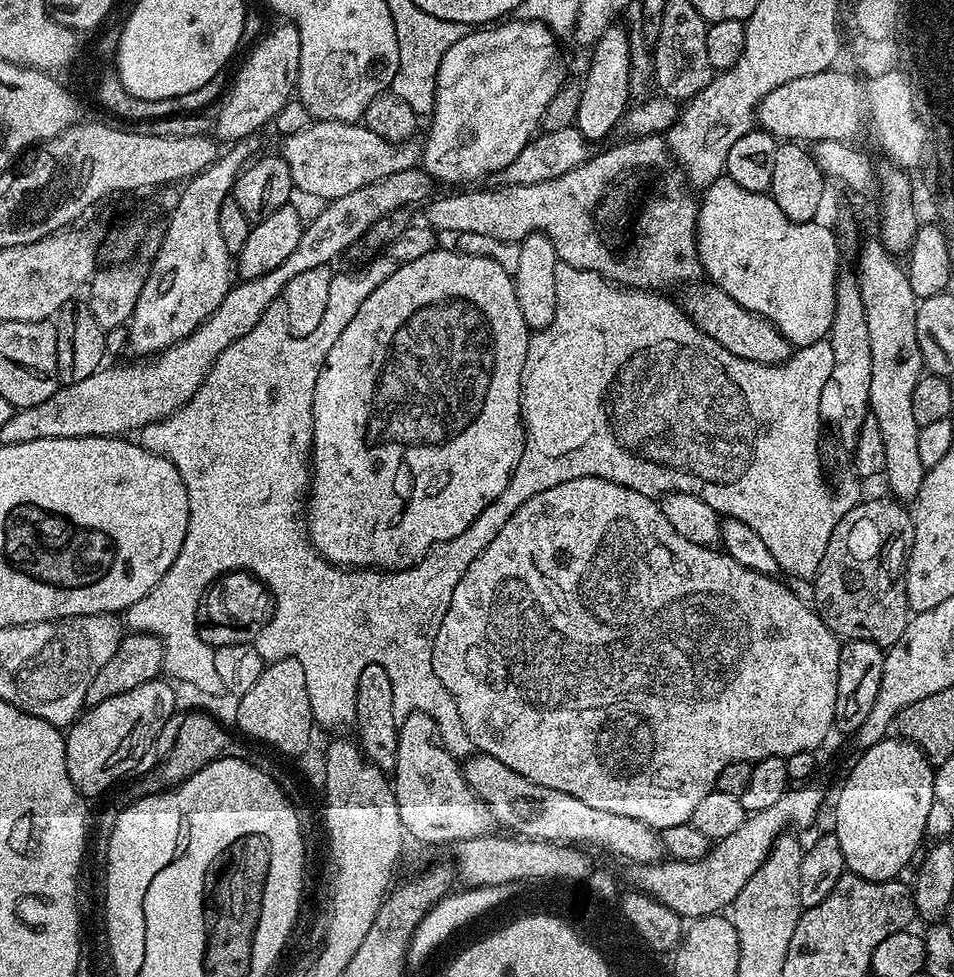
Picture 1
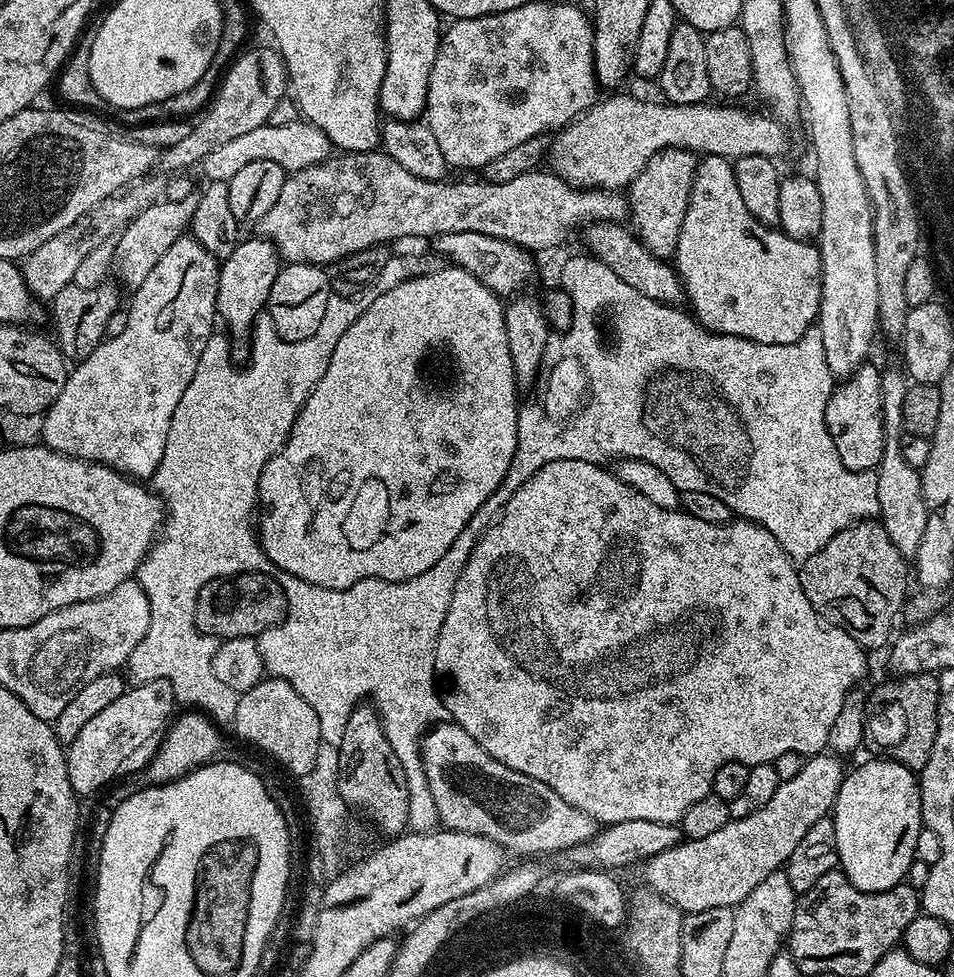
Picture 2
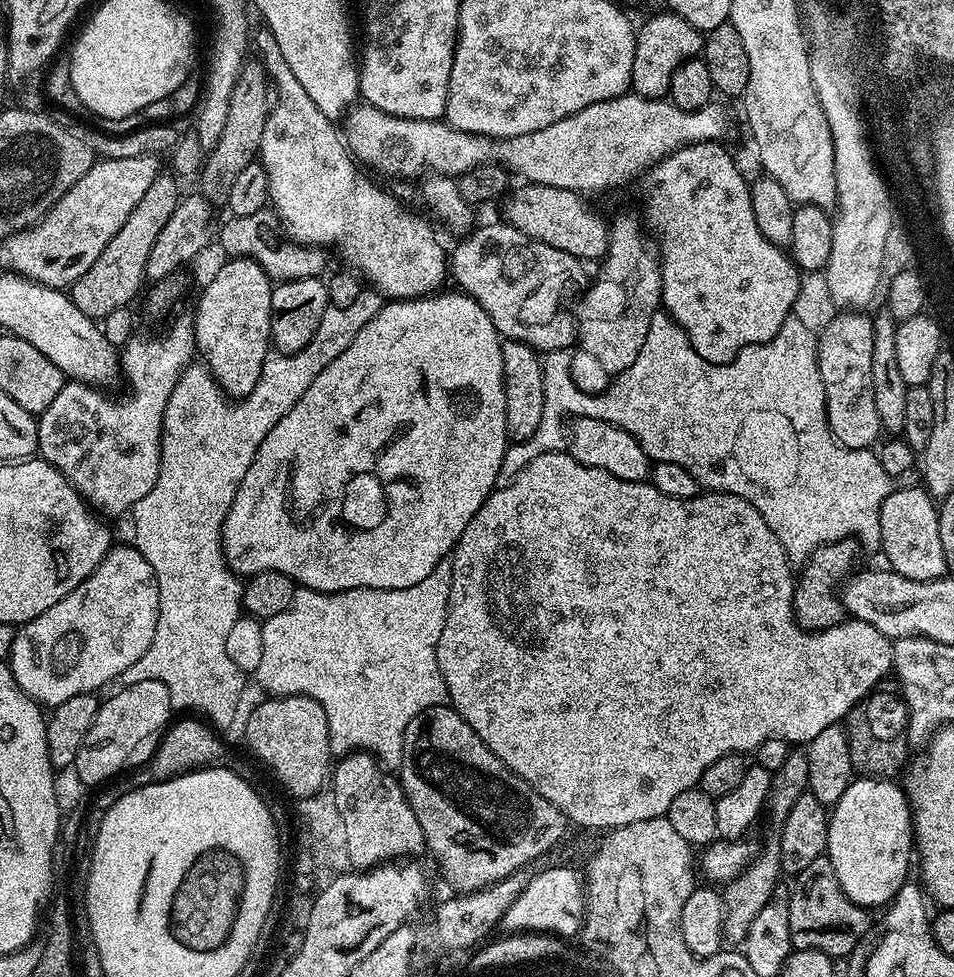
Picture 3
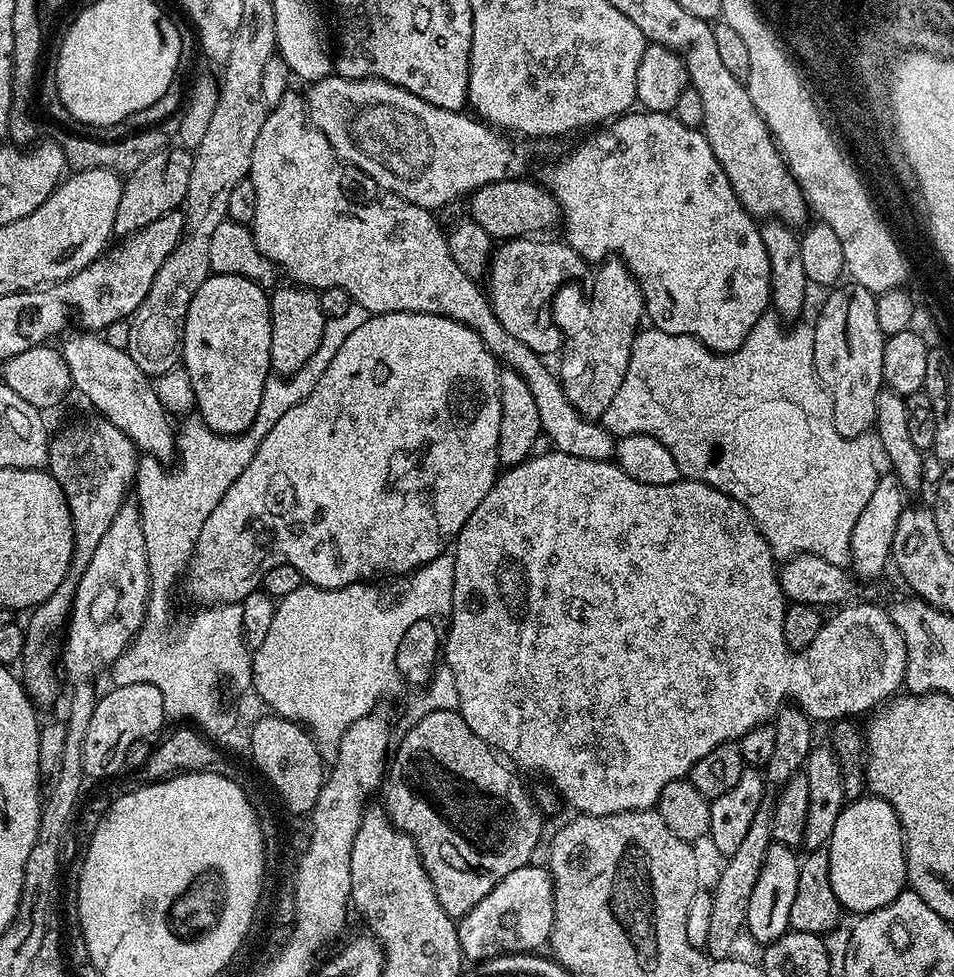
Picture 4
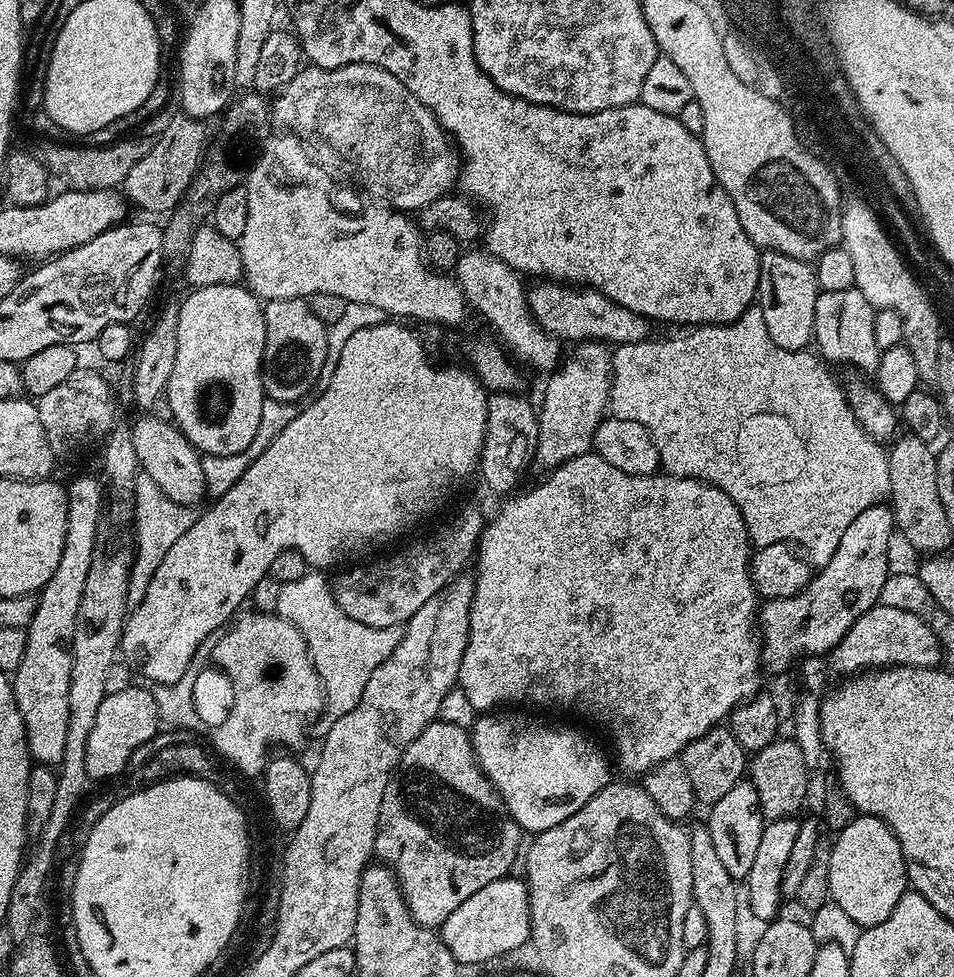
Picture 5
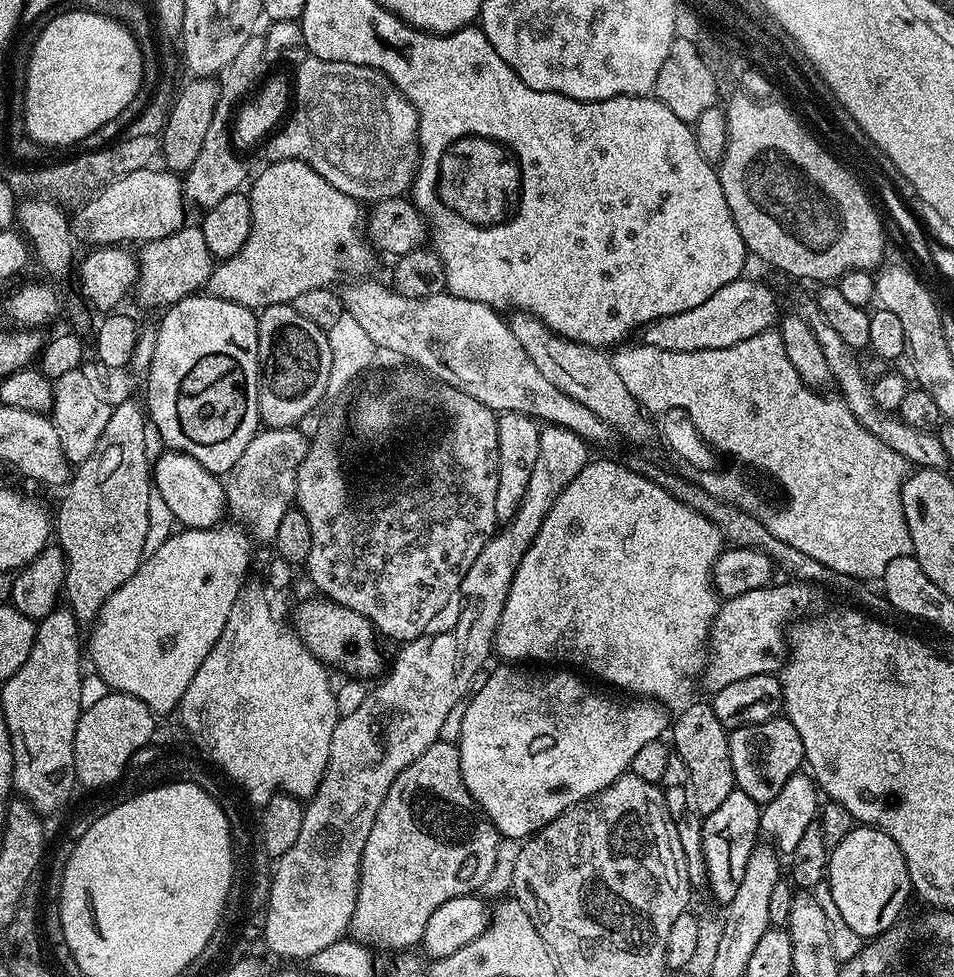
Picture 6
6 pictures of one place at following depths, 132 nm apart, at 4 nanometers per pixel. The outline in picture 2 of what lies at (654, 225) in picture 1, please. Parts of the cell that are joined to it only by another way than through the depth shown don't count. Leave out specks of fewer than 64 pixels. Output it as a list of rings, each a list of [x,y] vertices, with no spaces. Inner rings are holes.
[[[383,150],[332,154],[329,155],[323,164],[315,164],[309,168],[303,168],[297,172],[285,175],[282,182],[282,191],[279,192],[278,199],[274,202],[274,207],[267,214],[262,214],[262,218],[255,224],[254,228],[255,231],[260,231],[257,233],[263,239],[269,240],[276,247],[276,253],[280,256],[281,261],[289,264],[319,264],[327,266],[338,262],[342,258],[346,258],[350,254],[354,254],[358,250],[373,248],[376,244],[388,244],[393,242],[392,240],[404,240],[407,236],[429,236],[429,238],[435,238],[442,234],[458,234],[459,232],[477,232],[478,234],[486,234],[490,238],[502,238],[503,240],[514,242],[519,248],[526,248],[533,254],[539,254],[539,252],[546,251],[547,248],[556,248],[559,244],[566,243],[571,238],[572,231],[579,224],[587,226],[589,224],[596,224],[600,220],[620,222],[628,216],[628,201],[619,191],[606,188],[574,188],[551,170],[537,170],[527,172],[526,174],[518,174],[518,178],[513,178],[511,182],[502,182],[501,184],[490,184],[487,182],[471,184],[468,180],[460,180],[457,184],[448,183],[438,180],[424,180],[420,176],[410,174],[410,170],[405,170],[403,166],[398,166],[398,162],[394,162],[394,158]]]

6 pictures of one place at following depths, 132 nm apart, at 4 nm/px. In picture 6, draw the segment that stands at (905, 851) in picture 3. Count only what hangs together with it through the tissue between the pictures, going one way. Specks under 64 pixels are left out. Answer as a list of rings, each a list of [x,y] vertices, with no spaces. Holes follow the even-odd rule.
[[[856,826],[838,846],[831,849],[828,858],[826,883],[838,905],[838,914],[854,934],[865,938],[881,936],[897,923],[900,911],[913,895],[910,874],[902,858],[902,850],[880,828]]]

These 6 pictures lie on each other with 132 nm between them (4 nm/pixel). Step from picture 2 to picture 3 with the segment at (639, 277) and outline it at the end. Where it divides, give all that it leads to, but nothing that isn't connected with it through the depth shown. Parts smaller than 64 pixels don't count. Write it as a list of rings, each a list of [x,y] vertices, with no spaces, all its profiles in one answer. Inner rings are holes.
[[[531,182],[521,185],[521,188],[513,187],[503,201],[503,219],[509,228],[517,228],[531,240],[546,242],[546,246],[554,246],[554,250],[562,250],[577,261],[599,261],[607,256],[609,221],[604,221],[594,209],[588,208],[584,201],[587,199],[581,193]]]

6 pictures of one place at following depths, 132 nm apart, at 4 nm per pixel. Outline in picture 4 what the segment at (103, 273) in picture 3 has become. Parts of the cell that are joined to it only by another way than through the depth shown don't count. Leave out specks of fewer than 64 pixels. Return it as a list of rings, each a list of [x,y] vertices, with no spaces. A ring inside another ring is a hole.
[[[167,147],[146,158],[138,170],[127,173],[122,198],[118,202],[118,214],[112,227],[117,237],[131,236],[133,232],[142,230],[142,226],[150,226],[150,222],[177,211],[183,205],[186,190],[190,186],[192,157],[193,153],[184,147]]]

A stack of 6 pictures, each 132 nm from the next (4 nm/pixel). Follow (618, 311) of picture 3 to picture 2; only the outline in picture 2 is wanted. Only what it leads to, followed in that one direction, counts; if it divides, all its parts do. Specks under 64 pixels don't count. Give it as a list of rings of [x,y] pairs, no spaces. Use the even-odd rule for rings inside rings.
[[[664,148],[632,179],[626,189],[628,216],[635,235],[659,260],[675,257],[678,234],[686,218],[686,210],[692,193],[692,183],[696,177],[698,156],[687,148]]]

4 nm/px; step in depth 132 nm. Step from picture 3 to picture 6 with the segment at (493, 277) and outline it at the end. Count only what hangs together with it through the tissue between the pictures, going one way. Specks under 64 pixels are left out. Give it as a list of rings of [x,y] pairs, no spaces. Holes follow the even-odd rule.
[[[748,279],[726,282],[722,290],[710,294],[710,298],[706,298],[702,306],[694,306],[694,310],[682,310],[682,314],[666,314],[666,318],[658,318],[644,325],[643,343],[671,352],[722,350],[726,346],[746,342],[746,338],[754,338],[758,334],[775,329],[778,324],[775,294],[766,285]]]

